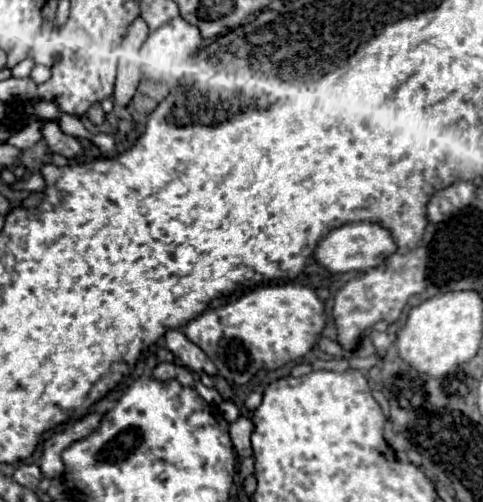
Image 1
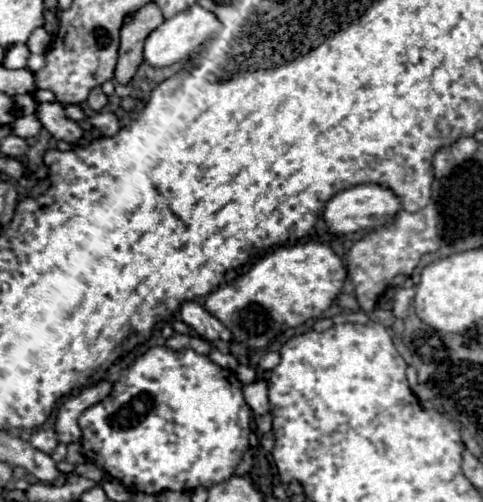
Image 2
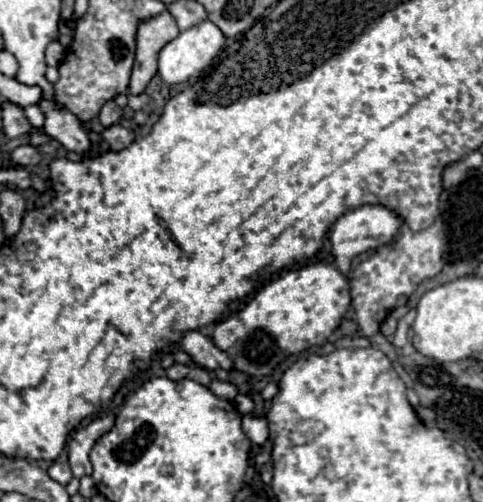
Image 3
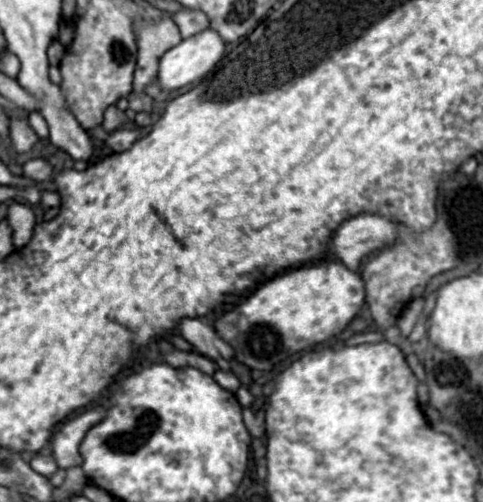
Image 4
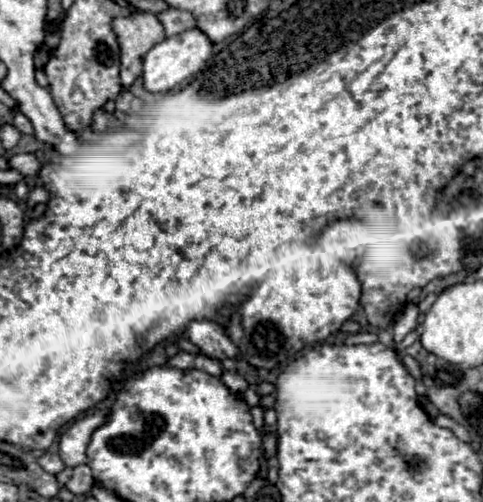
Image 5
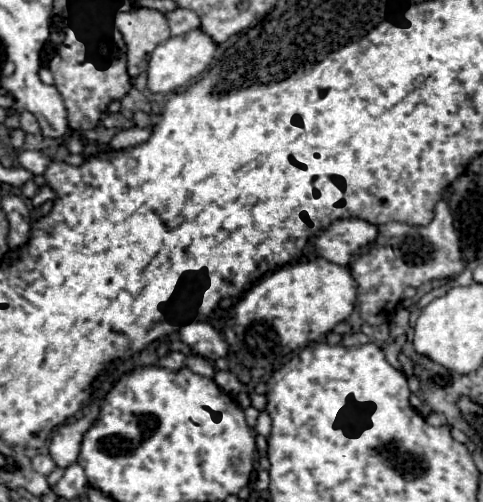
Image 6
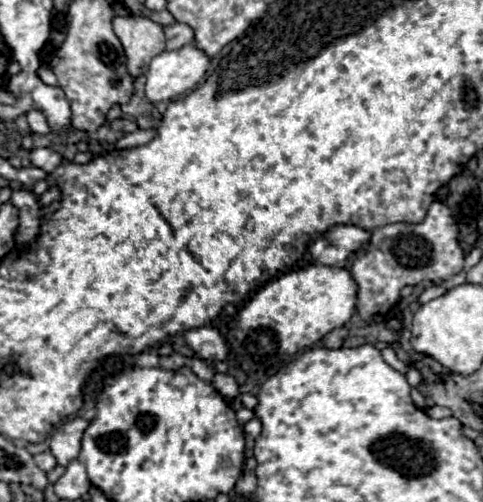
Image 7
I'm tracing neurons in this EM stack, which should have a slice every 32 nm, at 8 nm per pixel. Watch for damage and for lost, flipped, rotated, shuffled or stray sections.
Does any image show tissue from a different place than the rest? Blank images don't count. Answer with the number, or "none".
none

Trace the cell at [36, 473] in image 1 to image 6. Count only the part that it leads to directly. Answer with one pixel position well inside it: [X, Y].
[44, 465]

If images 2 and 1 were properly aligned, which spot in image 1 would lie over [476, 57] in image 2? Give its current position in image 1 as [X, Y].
[468, 99]

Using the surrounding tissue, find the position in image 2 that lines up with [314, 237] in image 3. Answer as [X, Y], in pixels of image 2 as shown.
[305, 215]

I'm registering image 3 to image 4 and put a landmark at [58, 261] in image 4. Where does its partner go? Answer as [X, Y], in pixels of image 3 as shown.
[51, 257]

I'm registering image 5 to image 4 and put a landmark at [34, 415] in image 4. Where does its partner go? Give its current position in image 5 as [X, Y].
[43, 416]

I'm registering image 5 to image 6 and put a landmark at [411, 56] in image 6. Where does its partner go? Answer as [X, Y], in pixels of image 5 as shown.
[405, 58]

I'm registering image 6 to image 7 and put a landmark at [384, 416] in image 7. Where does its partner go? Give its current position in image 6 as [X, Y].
[385, 419]

